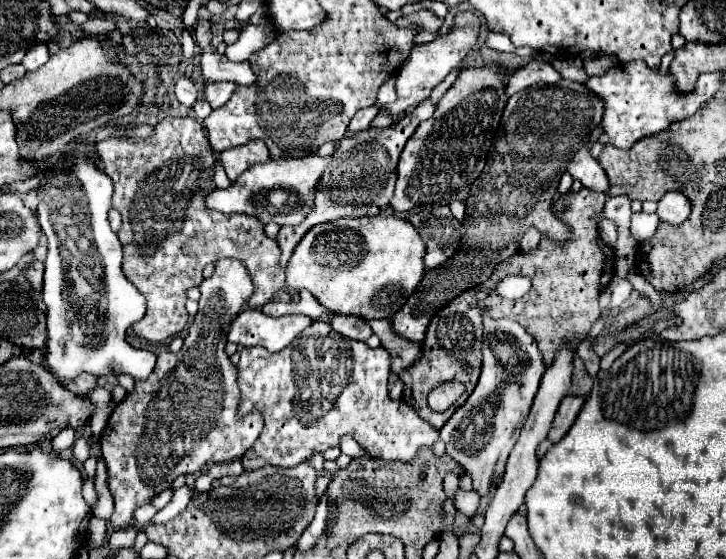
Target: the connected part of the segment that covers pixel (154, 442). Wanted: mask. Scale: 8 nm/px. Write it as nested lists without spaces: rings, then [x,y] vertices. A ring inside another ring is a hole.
[[[218,259],[214,263],[212,277],[200,283],[200,309],[194,323],[188,329],[184,345],[178,353],[164,351],[158,357],[158,365],[150,379],[136,381],[134,389],[114,407],[108,425],[100,437],[102,457],[108,467],[108,487],[114,497],[116,509],[110,517],[114,527],[134,525],[134,509],[146,505],[152,495],[168,489],[168,485],[180,475],[196,475],[204,465],[210,463],[230,463],[240,459],[240,455],[258,439],[264,423],[258,413],[250,413],[242,419],[236,417],[238,405],[238,385],[236,385],[236,365],[230,363],[224,353],[226,335],[230,329],[230,319],[250,301],[254,293],[254,281],[250,273],[238,259]]]

